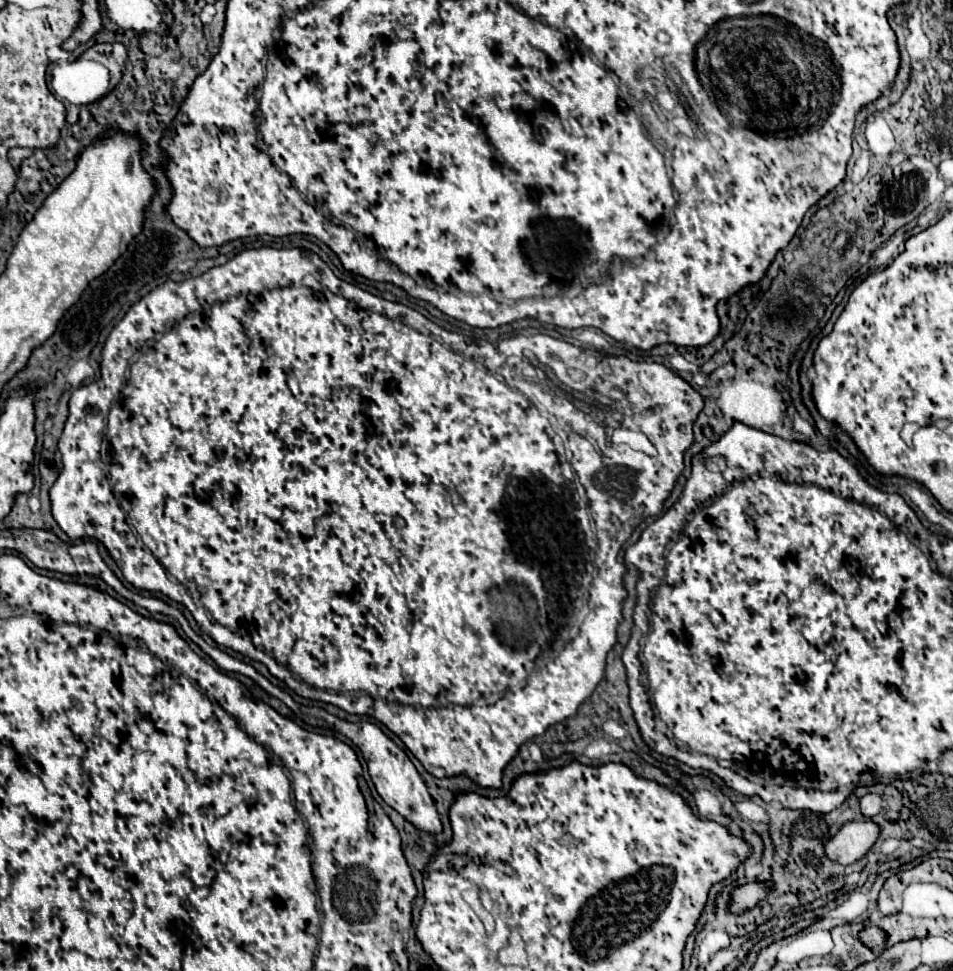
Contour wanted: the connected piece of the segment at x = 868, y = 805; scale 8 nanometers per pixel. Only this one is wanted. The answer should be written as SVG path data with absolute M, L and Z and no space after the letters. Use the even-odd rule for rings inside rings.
M866 793L866 795L860 799L860 811L862 811L866 817L874 817L880 809L882 809L882 797L880 797L878 793Z

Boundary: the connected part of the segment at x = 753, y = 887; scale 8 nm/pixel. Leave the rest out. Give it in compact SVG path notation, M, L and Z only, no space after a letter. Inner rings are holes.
M750 883L736 887L732 891L732 901L730 901L730 911L732 913L742 913L748 907L754 907L768 891L768 883Z

